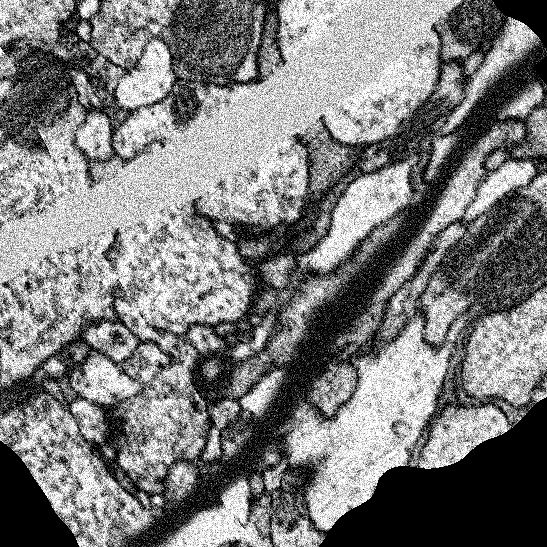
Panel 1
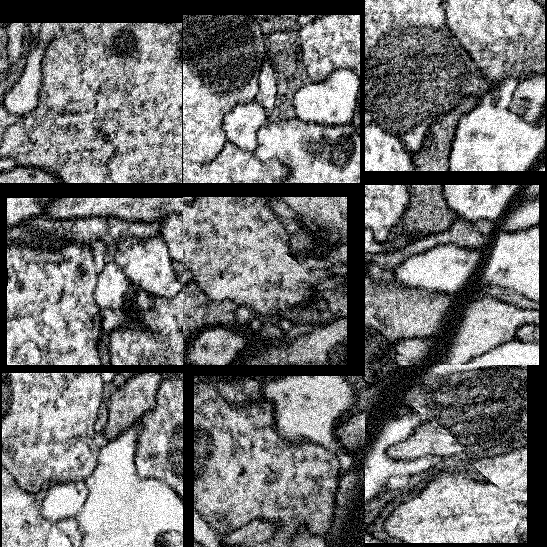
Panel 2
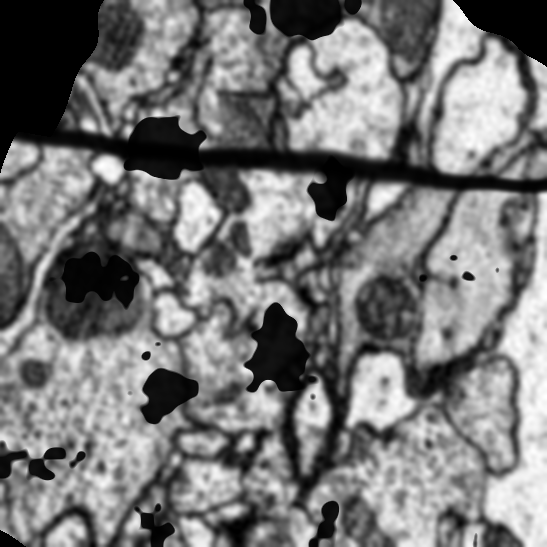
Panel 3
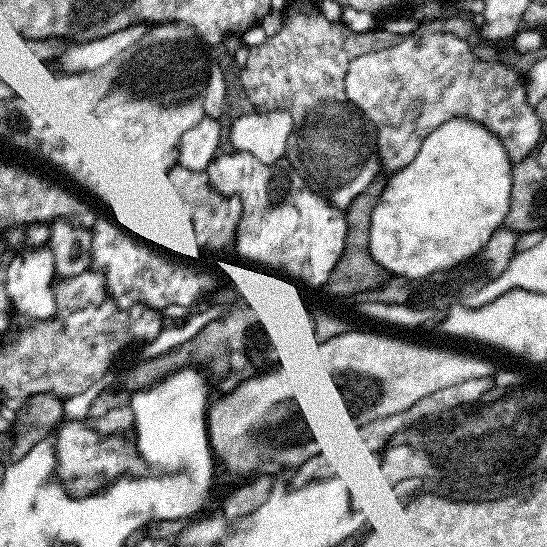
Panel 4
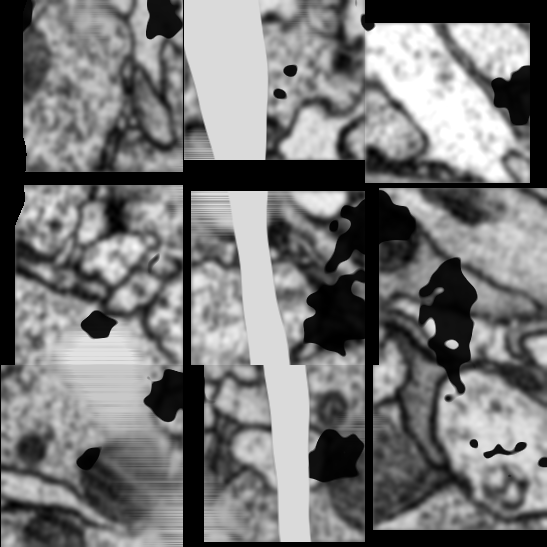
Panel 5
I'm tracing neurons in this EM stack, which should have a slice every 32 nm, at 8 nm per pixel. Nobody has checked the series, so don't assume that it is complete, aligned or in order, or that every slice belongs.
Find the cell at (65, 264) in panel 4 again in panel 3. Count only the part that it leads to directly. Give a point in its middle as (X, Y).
(207, 442)

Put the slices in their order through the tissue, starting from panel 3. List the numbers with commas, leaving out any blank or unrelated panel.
3, 2, 5, 1, 4

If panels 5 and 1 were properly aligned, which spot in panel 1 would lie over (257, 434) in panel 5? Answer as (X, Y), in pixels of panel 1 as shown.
(144, 97)

